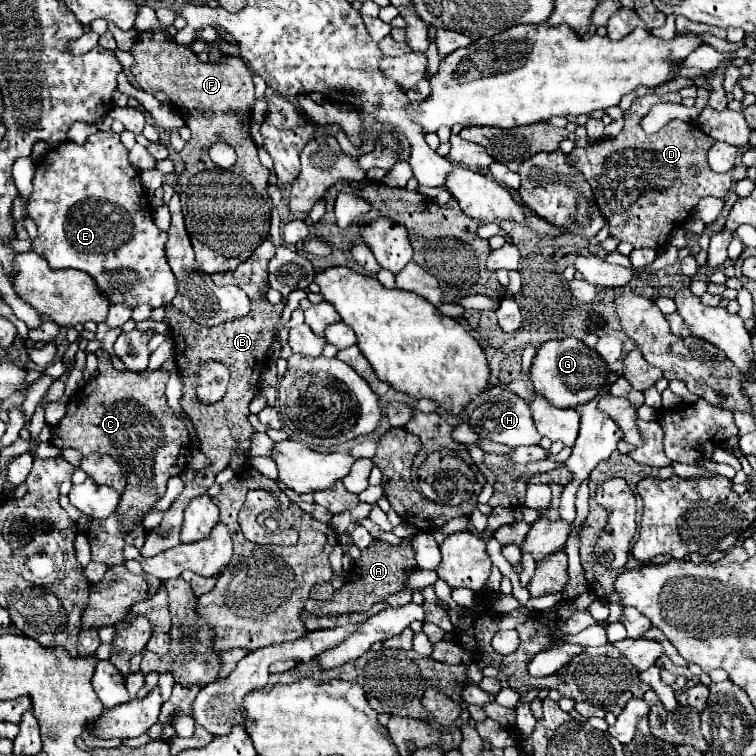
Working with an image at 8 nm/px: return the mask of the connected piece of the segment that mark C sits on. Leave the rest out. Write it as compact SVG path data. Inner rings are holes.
M104 350L96 352L98 356L98 374L86 382L84 388L76 390L70 396L70 402L66 406L66 416L60 420L60 426L52 428L52 444L58 448L74 448L78 452L92 454L110 454L122 468L122 474L126 476L126 490L122 494L122 500L118 504L118 512L122 514L124 526L132 526L136 518L142 518L154 504L160 500L166 492L166 482L180 474L186 466L188 456L188 428L172 414L170 406L166 404L166 382L168 372L166 370L154 370L154 372L116 372L110 364L110 354Z

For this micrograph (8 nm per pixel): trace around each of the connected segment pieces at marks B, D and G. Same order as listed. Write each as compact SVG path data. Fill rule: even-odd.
M262 242L260 248L244 262L240 264L234 272L228 272L230 278L224 278L220 286L224 284L236 284L240 286L250 302L252 302L252 310L248 316L236 320L236 322L224 322L222 326L200 326L198 322L194 322L192 318L188 318L184 312L176 312L176 308L172 304L166 306L166 320L170 324L172 330L172 338L174 338L174 358L176 358L176 366L178 372L184 380L184 396L182 396L182 406L186 410L186 414L192 418L196 432L198 432L198 442L200 442L200 450L206 454L208 458L208 466L198 470L194 480L184 484L182 494L172 502L172 506L164 512L164 518L160 522L160 534L166 534L174 528L182 526L182 512L190 498L204 494L212 484L218 472L222 472L234 454L242 454L242 456L250 456L250 438L256 434L256 430L250 426L248 422L248 404L250 400L256 396L258 392L258 380L260 380L260 372L264 370L266 362L268 362L268 348L272 344L274 338L274 324L280 318L280 312L284 308L284 304L270 304L266 297L269 289L268 282L268 263L275 255L276 248L272 242ZM208 360L218 360L222 364L228 366L230 370L230 380L227 391L223 400L223 404L200 404L198 396L196 396L196 388L198 388L198 370L202 362Z
M668 92L664 96L636 98L632 106L624 112L626 124L616 138L600 140L588 148L574 148L566 156L568 164L580 170L592 186L594 200L606 218L610 236L620 242L628 242L634 248L646 246L654 250L666 246L670 232L692 214L692 210L704 196L726 198L732 182L738 182L740 172L740 164L724 174L716 174L708 166L706 152L714 140L708 138L696 124L684 120L670 120L656 134L646 134L640 126L640 120L658 102L680 104L682 96L680 92ZM642 146L648 152L646 166L642 166ZM692 168L696 168L698 174L692 174Z
M576 338L550 340L542 344L530 368L530 380L534 384L534 390L556 408L576 408L584 402L590 402L606 386L606 378L608 366L604 366L604 358L600 358L600 354L596 354L582 340Z

